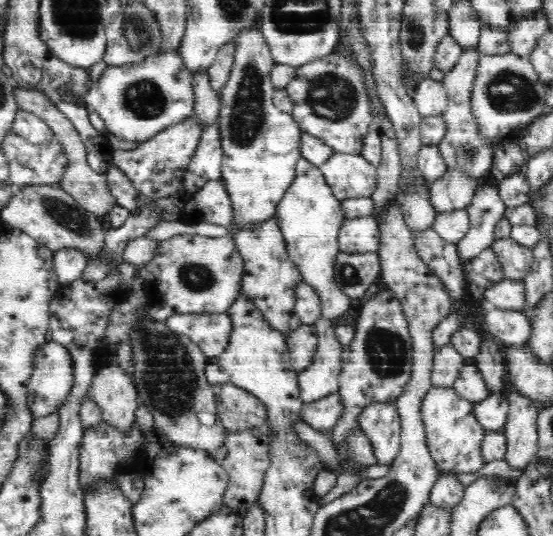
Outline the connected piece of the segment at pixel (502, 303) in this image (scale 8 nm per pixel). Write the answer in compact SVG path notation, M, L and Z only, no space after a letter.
M504 279L486 288L485 302L499 309L523 312L525 309L525 283Z

